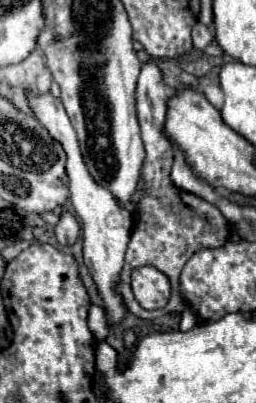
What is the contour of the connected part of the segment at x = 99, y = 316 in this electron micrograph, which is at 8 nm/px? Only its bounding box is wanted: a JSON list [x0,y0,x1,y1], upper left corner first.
[88,306,108,342]

